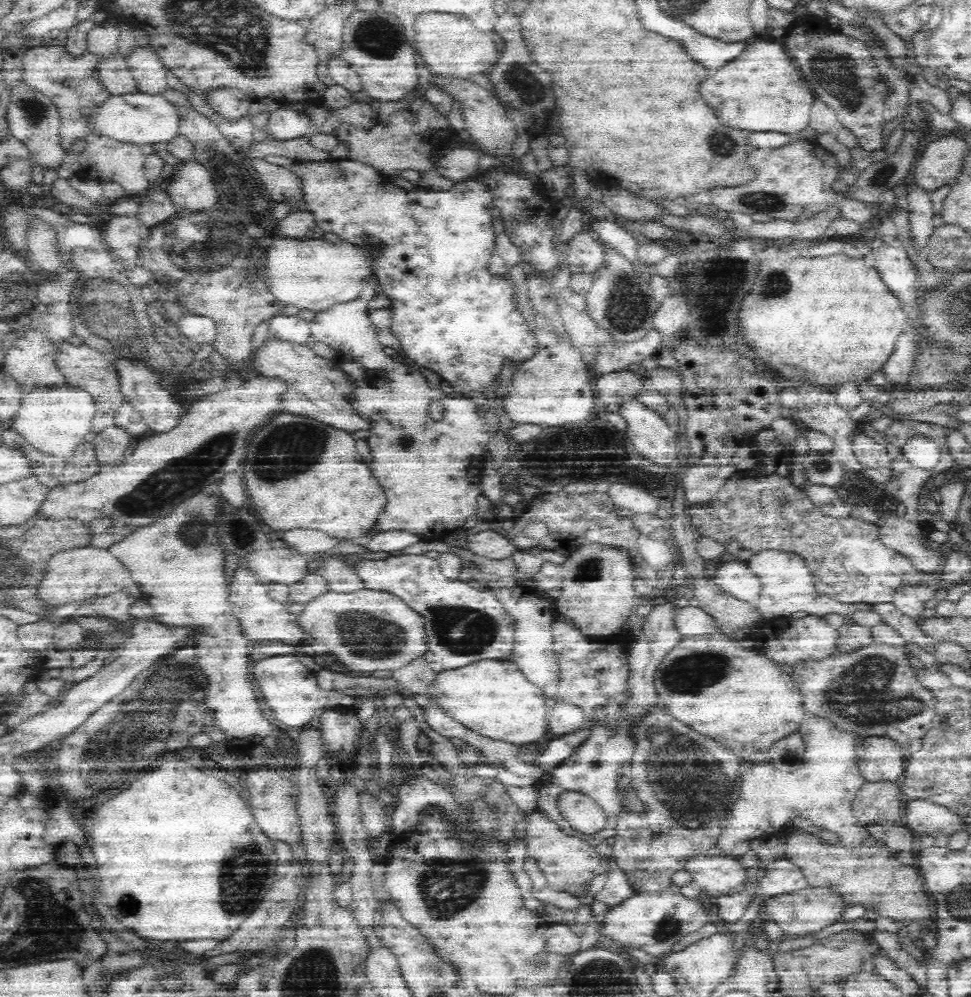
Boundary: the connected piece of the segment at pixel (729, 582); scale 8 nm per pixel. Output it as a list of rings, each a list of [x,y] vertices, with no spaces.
[[[747,560],[724,562],[714,578],[722,591],[746,603],[757,602],[762,594],[762,579],[749,565]]]

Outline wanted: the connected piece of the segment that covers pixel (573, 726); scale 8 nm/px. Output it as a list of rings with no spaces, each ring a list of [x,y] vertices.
[[[556,701],[556,706],[552,704],[547,714],[548,730],[558,736],[574,733],[583,729],[582,726],[588,723],[589,720],[584,722],[584,716],[588,716],[588,714],[579,706]]]

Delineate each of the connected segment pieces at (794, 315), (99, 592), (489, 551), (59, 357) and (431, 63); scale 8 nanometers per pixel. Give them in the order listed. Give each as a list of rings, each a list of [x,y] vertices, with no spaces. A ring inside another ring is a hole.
[[[778,244],[758,254],[760,268],[742,310],[740,324],[748,344],[767,365],[773,366],[787,384],[800,382],[836,388],[844,382],[866,380],[885,365],[894,352],[896,340],[908,324],[900,298],[890,292],[876,268],[868,268],[862,258],[792,258],[786,244]]]
[[[89,543],[82,546],[70,546],[57,552],[49,562],[46,582],[42,582],[42,599],[60,602],[60,605],[79,603],[95,597],[104,597],[114,592],[126,592],[132,597],[142,596],[130,570],[128,570],[109,548],[95,548]]]
[[[494,527],[480,531],[475,535],[469,534],[467,548],[474,555],[480,555],[490,560],[502,560],[502,558],[511,557],[516,550],[505,533]]]
[[[68,341],[59,344],[56,355],[57,367],[66,378],[68,388],[86,390],[87,394],[94,397],[95,413],[90,426],[90,432],[100,434],[107,426],[115,422],[116,410],[126,400],[120,391],[118,375],[110,364],[110,360],[101,350],[94,350],[89,344],[72,345]]]
[[[426,12],[418,16],[413,30],[416,34],[410,34],[411,43],[434,76],[469,80],[473,74],[491,69],[499,59],[497,38],[479,31],[470,19],[462,15]]]

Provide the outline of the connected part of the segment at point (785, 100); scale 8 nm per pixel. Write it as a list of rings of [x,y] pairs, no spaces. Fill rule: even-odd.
[[[756,42],[746,52],[732,60],[728,66],[716,70],[700,86],[702,98],[714,106],[720,122],[726,126],[738,126],[750,132],[776,130],[797,137],[810,122],[810,108],[814,104],[812,90],[800,78],[792,58],[784,52],[784,46],[776,42]]]

